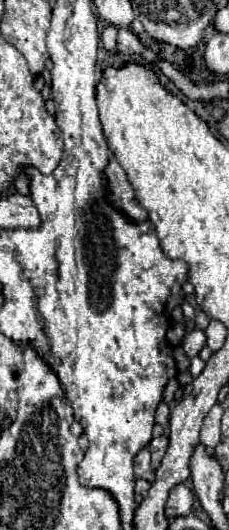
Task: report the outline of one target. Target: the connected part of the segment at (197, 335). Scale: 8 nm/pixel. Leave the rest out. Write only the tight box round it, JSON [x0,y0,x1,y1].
[182,330,206,358]

